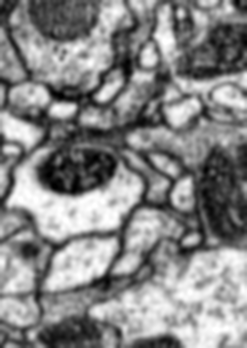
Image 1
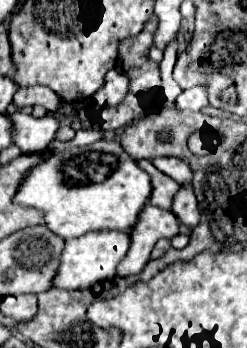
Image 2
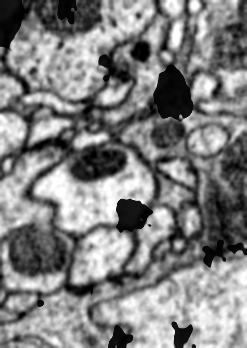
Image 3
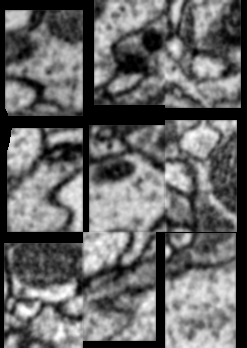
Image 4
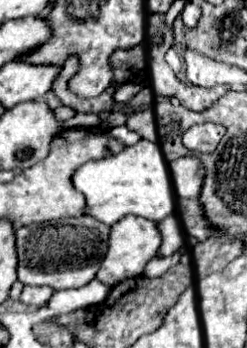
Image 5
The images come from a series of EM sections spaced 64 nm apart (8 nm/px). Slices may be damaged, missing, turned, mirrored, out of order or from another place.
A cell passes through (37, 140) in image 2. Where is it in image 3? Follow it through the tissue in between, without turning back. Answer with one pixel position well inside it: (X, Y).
(47, 130)

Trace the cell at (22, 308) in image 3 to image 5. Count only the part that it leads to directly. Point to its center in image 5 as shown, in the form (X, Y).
(33, 295)

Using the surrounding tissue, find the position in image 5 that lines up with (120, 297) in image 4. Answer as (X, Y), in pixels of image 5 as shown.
(144, 301)

